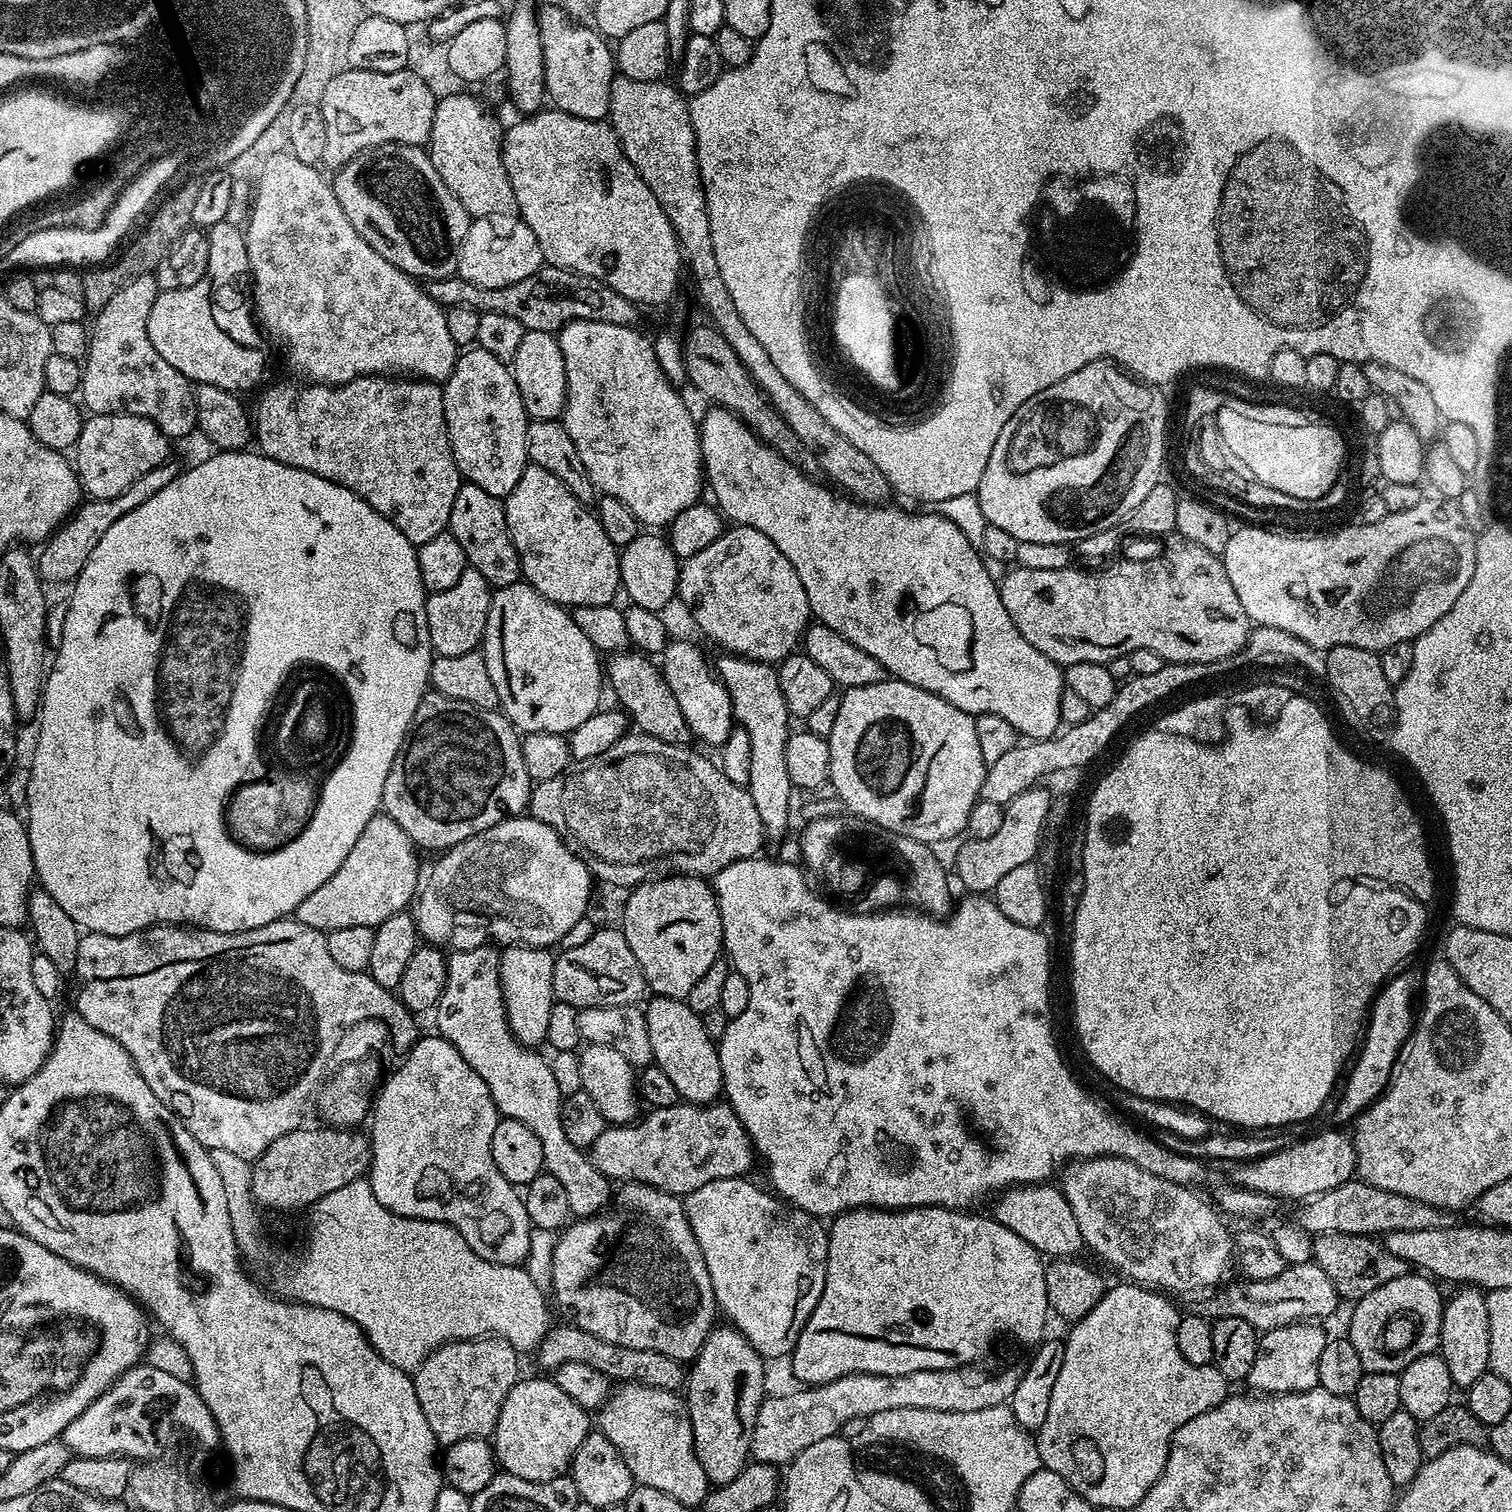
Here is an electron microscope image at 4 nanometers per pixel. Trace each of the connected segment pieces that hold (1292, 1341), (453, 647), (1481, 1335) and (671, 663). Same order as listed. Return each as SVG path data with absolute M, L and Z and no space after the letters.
M1316 1322L1288 1324L1284 1328L1275 1328L1260 1336L1258 1354L1250 1370L1246 1384L1256 1394L1281 1396L1291 1392L1305 1392L1318 1385L1318 1357L1322 1346L1326 1346L1329 1337Z
M469 566L462 578L458 578L455 586L450 586L450 590L438 590L425 599L426 626L430 630L430 642L435 655L466 654L481 647L486 618L490 614L492 593L493 589L486 582L486 578L482 578L478 570Z
M1460 1286L1452 1297L1447 1297L1440 1323L1440 1346L1438 1355L1444 1360L1450 1378L1457 1389L1466 1390L1484 1372L1490 1362L1490 1318L1488 1298L1475 1286Z
M672 638L664 651L659 653L658 663L666 678L666 686L670 686L670 691L674 693L682 709L682 718L686 718L686 726L692 731L693 737L704 744L715 746L726 743L734 727L730 694L726 686L720 683L710 660L708 664L703 650L688 640Z

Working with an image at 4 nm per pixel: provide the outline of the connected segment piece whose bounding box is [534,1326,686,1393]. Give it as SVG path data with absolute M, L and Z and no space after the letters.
M549 1327L542 1342L534 1349L537 1362L548 1370L555 1370L562 1366L562 1362L582 1362L594 1370L602 1370L602 1374L606 1374L612 1382L631 1382L674 1393L679 1393L685 1387L686 1368L681 1361L654 1350L630 1350L630 1346L614 1346L614 1342L594 1338L594 1334L586 1334L586 1330L581 1328L563 1327Z

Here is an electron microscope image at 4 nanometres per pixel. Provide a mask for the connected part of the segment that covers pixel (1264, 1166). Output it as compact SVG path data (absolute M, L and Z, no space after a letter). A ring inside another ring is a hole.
M1320 1132L1305 1140L1285 1143L1276 1152L1266 1154L1257 1160L1242 1160L1231 1165L1231 1183L1238 1188L1254 1190L1280 1200L1304 1202L1313 1196L1326 1194L1334 1186L1353 1179L1357 1175L1356 1151L1352 1137L1345 1132ZM1280 1199L1280 1200L1279 1200Z

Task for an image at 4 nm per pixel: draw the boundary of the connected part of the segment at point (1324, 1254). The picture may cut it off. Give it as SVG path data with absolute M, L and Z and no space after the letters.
M1325 1232L1317 1235L1312 1241L1312 1260L1326 1270L1326 1278L1334 1282L1337 1297L1349 1302L1358 1301L1370 1294L1370 1290L1378 1290L1378 1286L1386 1286L1386 1282L1394 1282L1394 1278L1402 1278L1410 1272L1408 1261L1390 1254L1379 1239L1358 1234Z

